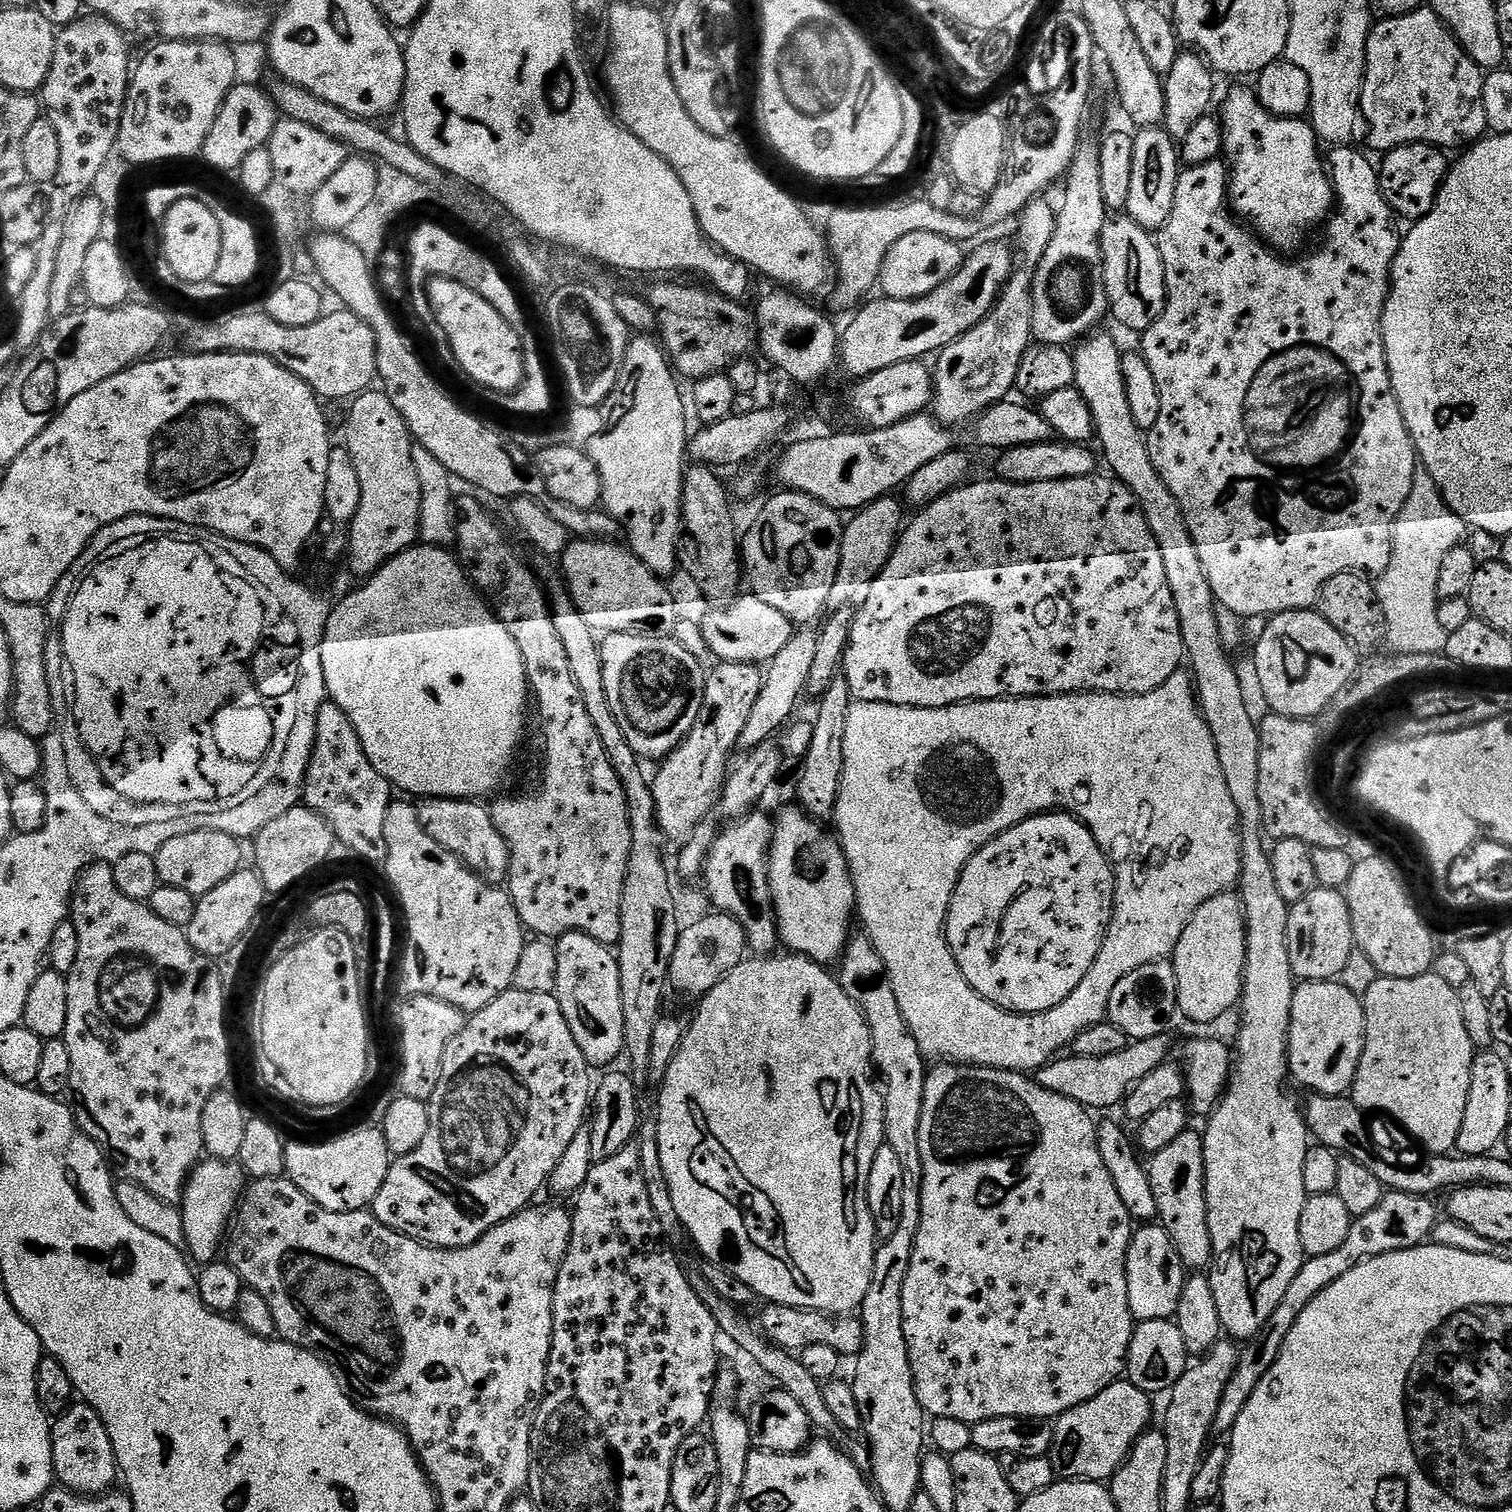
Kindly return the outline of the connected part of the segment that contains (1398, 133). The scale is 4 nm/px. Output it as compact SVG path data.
M1425 6L1417 12L1402 14L1398 18L1380 20L1373 23L1372 31L1368 33L1368 45L1366 46L1366 62L1364 63L1364 89L1360 95L1360 115L1363 123L1368 123L1368 144L1377 154L1389 152L1391 148L1406 146L1407 144L1430 144L1441 150L1456 148L1459 144L1471 146L1481 139L1489 131L1486 118L1486 106L1484 105L1484 77L1485 73L1466 54L1464 47L1456 40L1456 35L1442 22L1439 14Z

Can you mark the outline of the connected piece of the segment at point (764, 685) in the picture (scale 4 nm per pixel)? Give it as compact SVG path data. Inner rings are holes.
M800 630L786 642L779 654L768 661L762 676L758 702L750 710L750 722L742 730L739 747L744 750L756 748L765 740L775 737L793 719L792 711L800 700L800 695L810 688L810 669L814 666L814 654L818 651L817 633L812 630Z

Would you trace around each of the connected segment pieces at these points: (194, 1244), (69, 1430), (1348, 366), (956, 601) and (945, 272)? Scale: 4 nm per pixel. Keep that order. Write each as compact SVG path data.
M204 1158L192 1169L192 1175L184 1186L179 1211L184 1220L186 1252L197 1265L213 1263L219 1257L216 1256L219 1252L221 1255L230 1221L244 1195L245 1187L246 1173L239 1163Z
M83 1402L73 1403L52 1424L52 1470L55 1479L69 1492L80 1496L98 1496L117 1483L118 1469L114 1446L98 1410Z
M1336 146L1327 153L1326 167L1328 169L1328 179L1332 181L1332 190L1334 193L1334 211L1329 215L1326 223L1323 225L1325 240L1321 242L1320 249L1312 252L1309 256L1304 256L1301 260L1292 260L1296 258L1285 258L1269 248L1255 232L1249 230L1233 213L1230 211L1230 201L1228 199L1228 181L1230 173L1228 165L1223 159L1217 158L1206 162L1205 164L1194 164L1185 167L1178 178L1178 186L1174 190L1174 210L1170 210L1170 218L1158 229L1158 235L1155 237L1158 250L1162 254L1162 266L1164 267L1164 277L1166 278L1166 302L1162 314L1151 324L1142 334L1144 348L1142 354L1150 366L1150 371L1154 374L1154 382L1158 382L1158 398L1162 398L1162 410L1158 414L1158 422L1146 433L1148 441L1148 453L1150 462L1154 462L1154 470L1166 482L1170 494L1178 502L1178 506L1184 515L1186 526L1194 538L1194 546L1198 550L1198 558L1202 558L1202 570L1206 570L1206 578L1210 582L1210 590L1216 595L1217 605L1228 612L1233 612L1238 618L1245 618L1252 615L1266 615L1269 617L1281 616L1284 612L1302 612L1311 609L1320 599L1322 586L1334 578L1334 574L1343 572L1359 572L1369 578L1379 578L1390 566L1390 554L1392 553L1392 535L1395 530L1395 522L1399 512L1406 505L1406 500L1410 496L1411 484L1414 482L1414 476L1418 471L1418 457L1416 448L1412 445L1412 435L1408 432L1406 422L1402 418L1402 410L1398 406L1398 398L1392 389L1390 382L1390 370L1386 362L1386 350L1384 349L1384 339L1382 338L1382 314L1388 301L1388 290L1392 278L1392 263L1400 249L1401 233L1396 233L1397 221L1394 219L1394 213L1386 202L1386 198L1380 189L1380 174L1375 163L1371 164L1362 153L1356 149L1356 146Z
M1093 474L1082 478L1034 482L1033 484L1011 484L1008 480L999 478L980 480L977 484L965 483L963 486L957 486L944 496L938 497L932 504L919 509L913 515L916 517L909 524L907 521L906 527L899 533L896 547L892 549L891 558L886 562L884 569L878 573L876 579L868 585L867 592L864 593L856 608L852 633L848 639L842 661L842 675L850 686L853 701L882 702L883 704L914 706L915 708L945 708L951 704L966 704L969 700L1003 700L1022 696L1065 696L1071 692L1113 692L1116 696L1145 696L1150 694L1150 690L1158 690L1158 686L1162 686L1162 682L1169 680L1175 672L1181 671L1186 660L1184 643L1182 642L1182 626L1178 622L1174 594L1170 594L1170 582L1166 582L1166 566L1162 566L1162 550L1158 550L1158 546L1154 542L1154 534L1150 534L1150 526L1130 489L1111 475L1100 475Z
M919 232L918 234L906 234L906 238L898 238L898 242L894 242L894 246L890 246L890 250L882 262L878 281L879 291L884 291L881 293L890 300L917 300L938 290L938 286L942 286L942 282L949 280L963 264L966 252L965 249L960 248L963 247L957 241L942 238L942 234Z

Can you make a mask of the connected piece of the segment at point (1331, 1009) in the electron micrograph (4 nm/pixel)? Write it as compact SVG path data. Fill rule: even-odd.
M1305 980L1297 983L1290 1010L1288 1031L1288 1070L1307 1091L1321 1096L1343 1096L1356 1081L1358 1062L1364 1049L1364 1005L1361 997L1350 994L1346 986L1336 980Z

